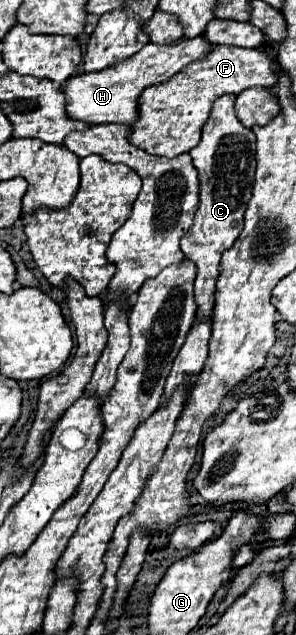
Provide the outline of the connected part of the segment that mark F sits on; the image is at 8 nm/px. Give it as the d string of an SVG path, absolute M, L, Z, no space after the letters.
M214 46L204 60L188 64L168 82L150 86L146 88L146 92L142 92L138 100L140 118L132 126L130 142L146 150L148 154L166 158L190 152L200 142L202 126L210 118L210 108L216 98L224 94L238 96L240 92L254 86L272 88L272 84L276 84L278 78L280 70L276 68L276 58L272 58L264 50Z

